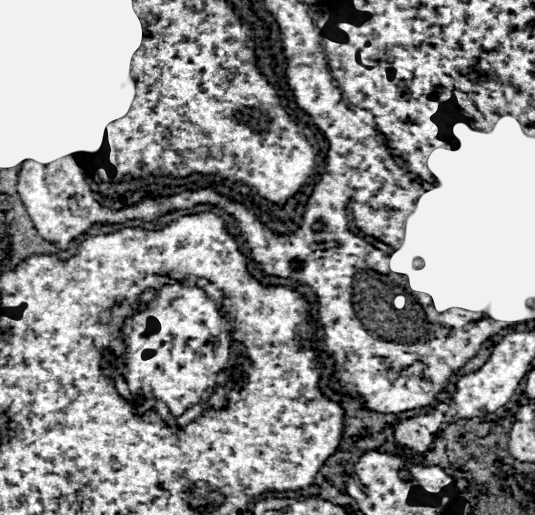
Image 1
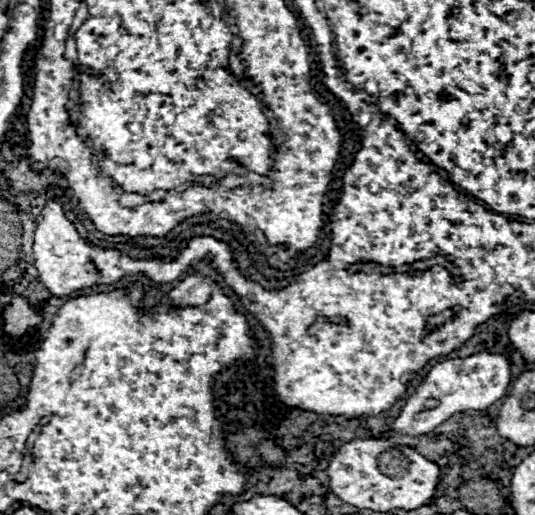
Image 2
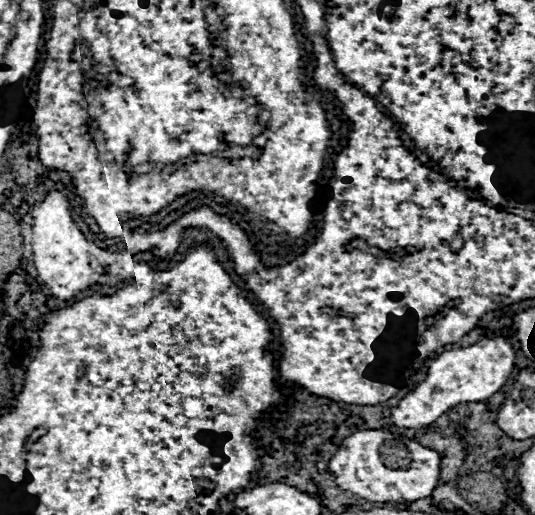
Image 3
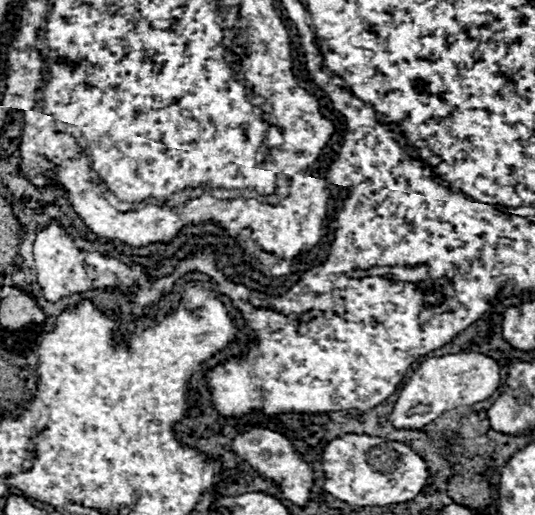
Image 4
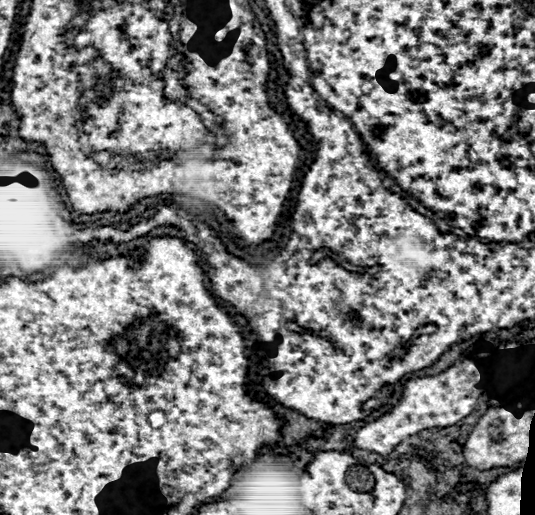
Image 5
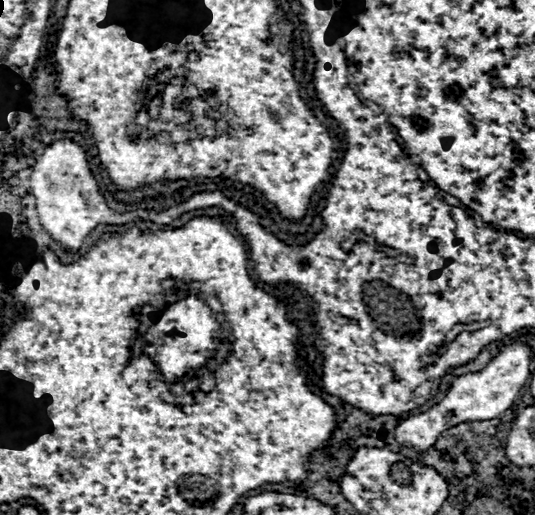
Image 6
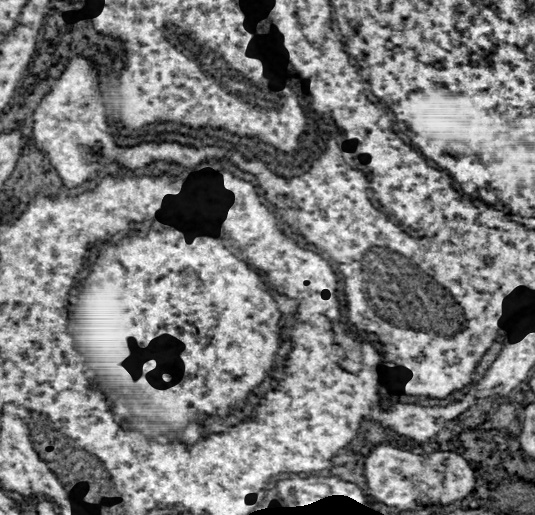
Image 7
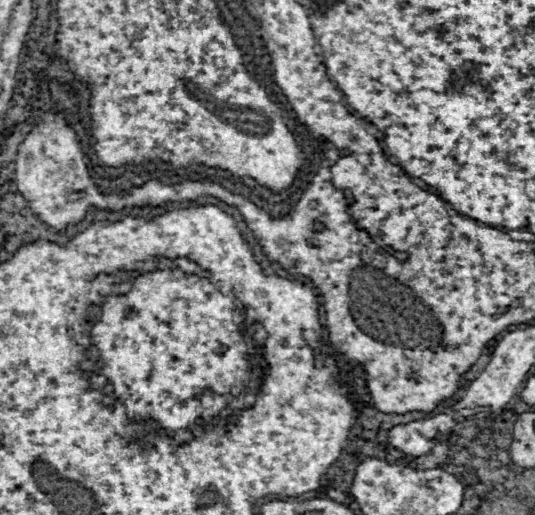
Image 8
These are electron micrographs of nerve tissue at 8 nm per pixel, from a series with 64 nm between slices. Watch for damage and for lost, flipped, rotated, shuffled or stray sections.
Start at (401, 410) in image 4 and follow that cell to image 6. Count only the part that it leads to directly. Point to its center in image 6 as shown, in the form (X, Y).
(479, 396)

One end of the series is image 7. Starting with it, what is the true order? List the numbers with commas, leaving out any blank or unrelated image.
7, 8, 1, 6, 5, 3, 2, 4

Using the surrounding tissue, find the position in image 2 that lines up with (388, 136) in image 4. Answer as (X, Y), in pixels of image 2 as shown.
(412, 143)

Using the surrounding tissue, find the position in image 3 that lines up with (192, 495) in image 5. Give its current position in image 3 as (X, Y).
(232, 482)

